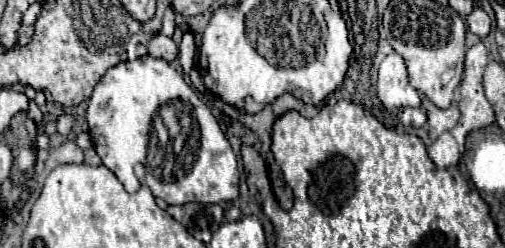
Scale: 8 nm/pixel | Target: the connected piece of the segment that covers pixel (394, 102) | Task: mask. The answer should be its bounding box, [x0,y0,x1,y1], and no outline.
[376,52,420,110]

